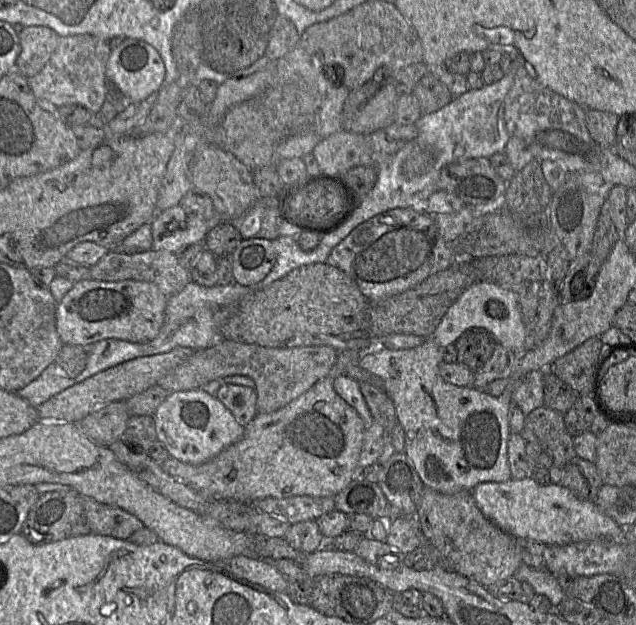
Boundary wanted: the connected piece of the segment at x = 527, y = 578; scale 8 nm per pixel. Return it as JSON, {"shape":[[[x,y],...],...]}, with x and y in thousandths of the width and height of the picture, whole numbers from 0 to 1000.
{"shape":[[[821,901],[807,923],[821,931],[827,965],[844,949],[862,955],[868,968],[876,971],[892,954],[888,946],[884,944],[876,923],[862,912],[841,912]]]}

